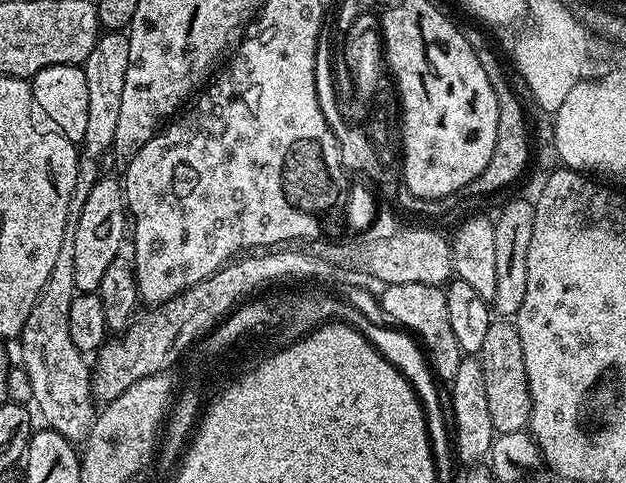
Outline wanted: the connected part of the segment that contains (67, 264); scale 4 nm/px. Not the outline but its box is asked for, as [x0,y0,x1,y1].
[19,31,129,443]

